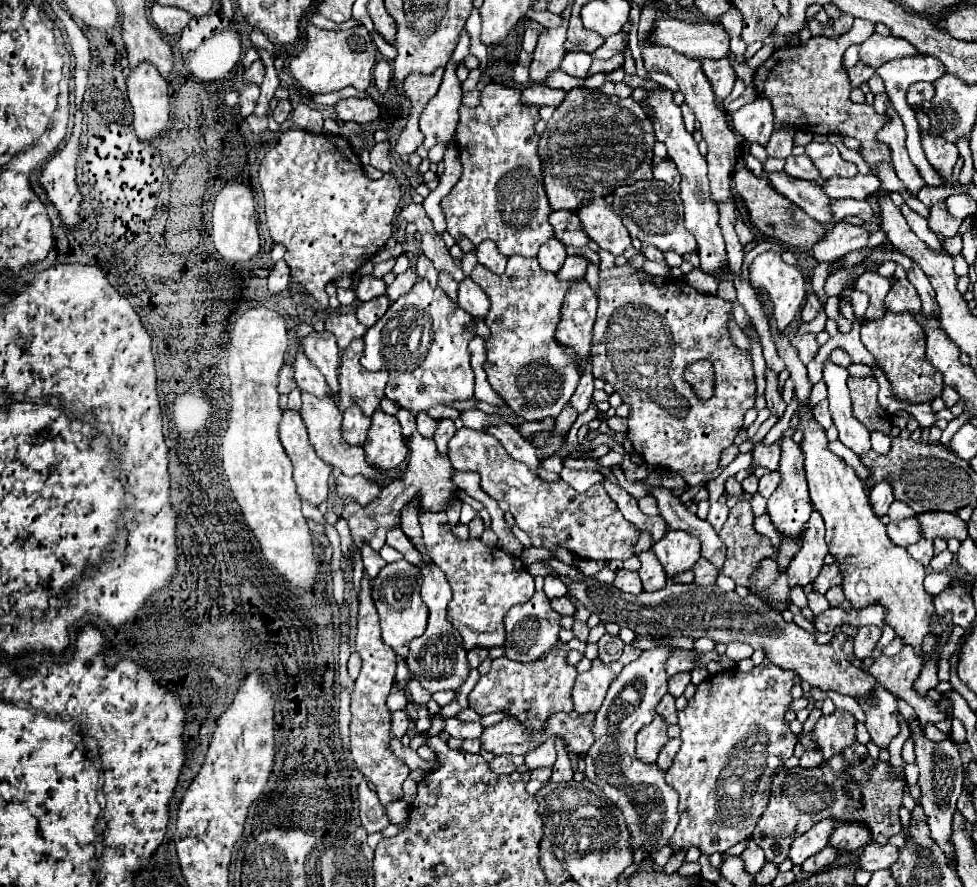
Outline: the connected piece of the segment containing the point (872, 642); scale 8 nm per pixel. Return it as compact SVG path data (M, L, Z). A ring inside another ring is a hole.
M865 626L863 630L859 630L859 634L855 636L855 656L859 660L871 656L879 638L881 638L881 628L877 626Z

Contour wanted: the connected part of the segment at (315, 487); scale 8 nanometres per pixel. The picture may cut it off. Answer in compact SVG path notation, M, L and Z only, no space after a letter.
M283 410L279 440L293 462L293 480L297 484L297 494L315 506L325 502L329 490L329 464L317 458L313 446L307 440L307 428L299 412Z

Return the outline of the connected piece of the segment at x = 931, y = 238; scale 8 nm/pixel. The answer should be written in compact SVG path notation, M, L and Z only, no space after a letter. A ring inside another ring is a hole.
M906 204L902 206L900 211L917 237L925 242L929 248L933 248L935 252L939 252L941 250L939 238L929 230L927 219L914 212Z

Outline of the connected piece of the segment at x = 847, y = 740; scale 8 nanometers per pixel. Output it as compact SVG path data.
M836 709L829 716L821 716L813 726L813 730L799 734L797 740L805 750L817 748L823 754L825 764L829 758L841 756L841 752L849 748L849 744L857 742L855 726L857 721L853 715Z

